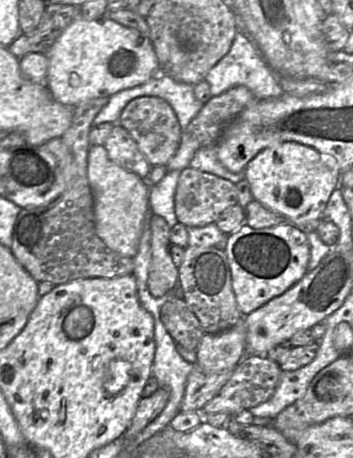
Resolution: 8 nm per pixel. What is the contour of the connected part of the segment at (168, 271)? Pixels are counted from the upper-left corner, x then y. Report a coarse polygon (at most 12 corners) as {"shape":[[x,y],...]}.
{"shape":[[151,218],[148,287],[159,298],[179,280],[170,227]]}

